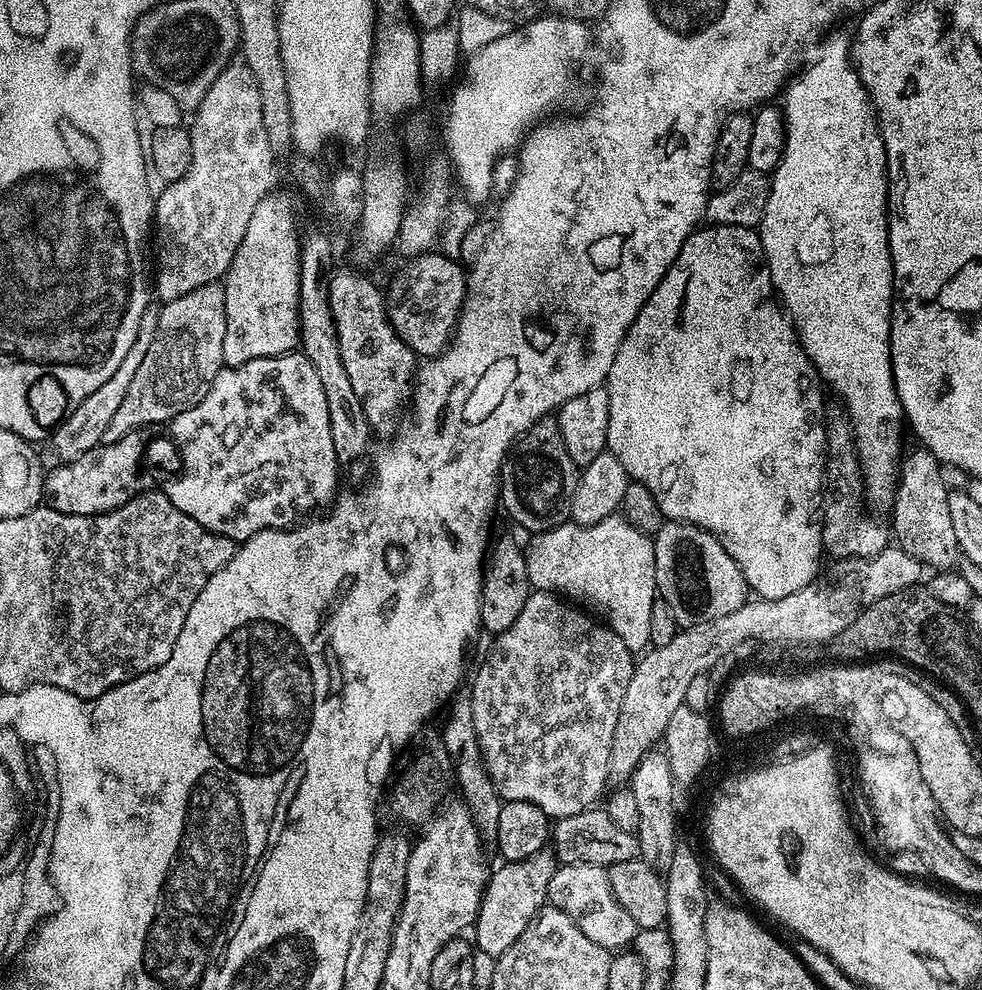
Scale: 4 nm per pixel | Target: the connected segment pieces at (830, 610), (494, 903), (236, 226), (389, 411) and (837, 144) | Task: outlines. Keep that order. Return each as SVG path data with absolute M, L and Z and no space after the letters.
M820 583L804 584L802 590L788 592L786 598L778 598L777 600L749 599L742 606L738 606L738 610L734 610L722 618L714 618L710 622L681 627L673 640L666 646L649 647L635 661L632 677L626 686L626 695L622 697L622 710L618 710L618 726L614 726L614 746L610 746L608 784L624 786L631 781L638 762L642 762L646 753L653 751L655 744L652 743L655 740L657 743L663 737L674 710L678 710L678 706L684 704L686 690L690 687L690 682L694 682L694 678L707 674L724 654L729 653L740 642L756 639L759 642L769 640L772 644L831 645L836 636L842 634L842 630L846 630L846 626L850 626L850 622L854 622L858 611L858 596L851 587L845 586L843 583L841 583L842 585Z
M545 850L525 860L510 860L501 863L501 868L491 873L484 888L480 913L474 925L474 944L489 958L501 956L530 926L530 922L545 907L550 878L554 878L558 861L551 851Z
M233 62L227 64L214 78L210 90L200 100L200 105L194 110L196 116L190 123L190 135L192 138L192 161L188 163L186 174L182 178L165 183L164 189L158 192L154 200L154 232L156 228L156 280L154 276L154 286L156 282L156 292L161 296L161 301L167 302L174 298L182 298L182 294L190 294L190 290L198 290L198 286L215 284L227 273L229 266L232 265L234 254L246 234L246 226L250 226L250 218L262 202L262 198L273 191L272 179L276 176L277 157L273 156L270 150L270 138L266 138L266 122L262 122L262 94L258 94L258 82L254 82L254 74L249 70L247 64L243 62Z
M336 272L333 276L331 273L328 288L330 310L337 326L346 374L361 400L371 431L376 434L381 432L385 438L391 437L401 423L400 407L409 403L418 357L406 346L406 342L402 342L388 320L385 293L374 281L356 272Z
M829 35L827 39L823 41L823 44L825 44L824 49L820 52L820 57L818 57L809 68L807 68L807 66L801 67L783 89L782 101L784 100L784 104L782 103L782 111L784 113L784 122L786 125L784 130L784 152L780 156L778 166L770 176L772 189L770 190L770 198L766 202L766 214L760 219L758 231L760 234L760 241L762 242L764 257L766 258L768 269L772 275L772 287L776 289L777 297L784 311L788 313L792 323L796 326L796 335L800 337L800 345L803 346L806 350L806 354L812 360L812 365L816 367L816 372L819 374L821 381L823 381L831 391L832 388L836 391L833 393L835 393L839 399L843 400L844 407L848 409L848 416L852 419L852 429L856 432L856 448L860 451L860 469L864 472L864 494L867 503L871 505L873 509L884 508L884 510L888 510L892 507L892 497L898 483L898 469L902 459L902 451L900 452L900 424L902 428L902 417L904 415L904 411L900 405L900 399L898 398L896 383L894 382L894 370L892 369L892 343L890 342L890 330L892 329L892 255L888 249L888 152L884 148L884 139L880 133L880 124L876 121L876 108L872 105L872 97L869 96L866 89L864 89L864 84L860 81L860 76L856 72L852 63L849 37L831 36L832 35Z

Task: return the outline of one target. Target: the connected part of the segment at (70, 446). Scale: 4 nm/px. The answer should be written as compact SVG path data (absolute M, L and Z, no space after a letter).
M152 306L144 311L140 319L140 329L134 338L134 346L130 346L130 354L122 358L118 370L114 370L114 378L98 386L98 390L94 390L90 398L83 400L56 425L50 436L50 444L56 447L61 461L77 460L79 456L86 454L104 440L110 422L114 422L114 414L118 414L118 406L122 406L122 398L126 398L126 390L130 390L130 382L134 382L134 374L138 374L138 366L142 366L142 358L146 358L146 350L150 350L150 342L154 342L157 315L157 309Z

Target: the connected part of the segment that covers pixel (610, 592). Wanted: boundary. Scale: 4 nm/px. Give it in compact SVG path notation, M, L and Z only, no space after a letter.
M617 514L593 524L559 524L557 528L535 533L531 540L532 545L526 548L526 559L533 589L559 594L573 605L591 610L603 623L616 631L618 638L622 638L622 642L626 642L626 646L634 654L643 653L649 647L650 610L658 598L654 540L649 533L638 530L623 515Z

